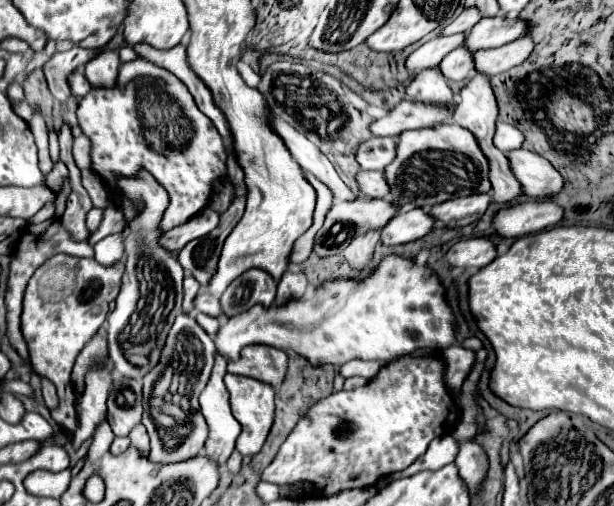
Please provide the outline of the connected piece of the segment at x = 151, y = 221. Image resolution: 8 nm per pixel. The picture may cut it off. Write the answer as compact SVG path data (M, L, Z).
M142 169L138 177L118 177L118 189L132 205L140 207L140 211L126 223L124 231L126 271L122 275L116 309L108 317L108 353L114 369L122 377L142 379L158 363L166 335L176 315L182 311L184 271L178 259L160 245L164 231L158 229L158 221L162 221L162 213L168 205L166 189L162 189L146 169Z

